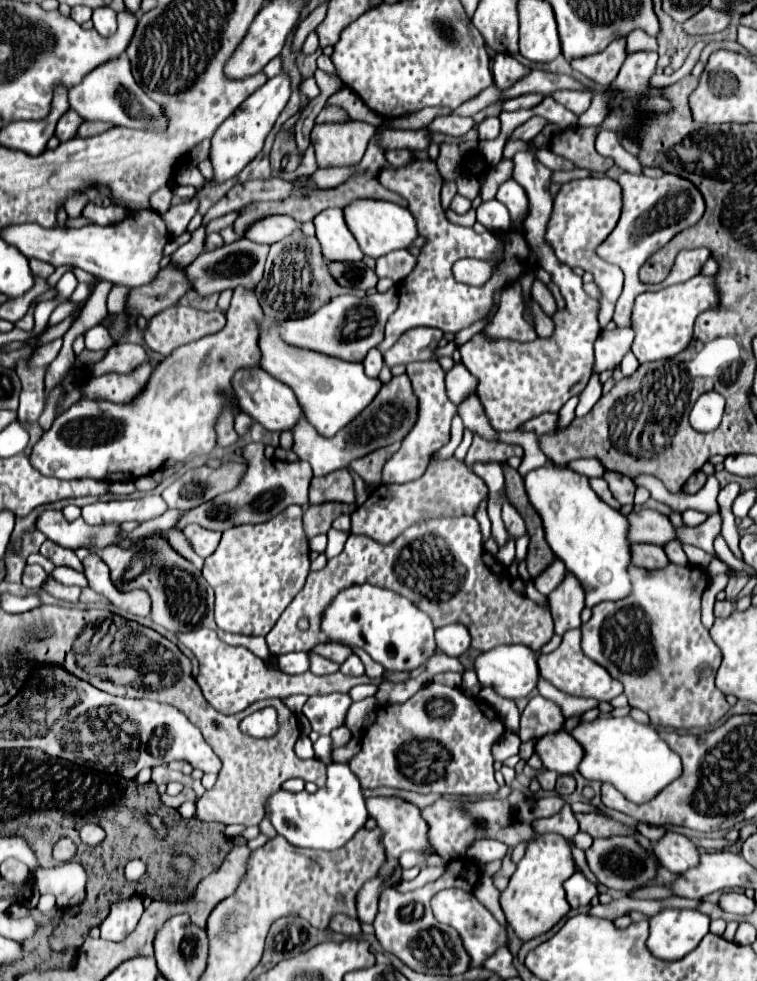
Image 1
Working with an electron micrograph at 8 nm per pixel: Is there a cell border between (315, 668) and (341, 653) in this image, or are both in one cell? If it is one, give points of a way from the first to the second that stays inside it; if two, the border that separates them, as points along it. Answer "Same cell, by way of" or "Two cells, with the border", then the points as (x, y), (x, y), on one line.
Two cells, with the border (313, 651), (340, 665)

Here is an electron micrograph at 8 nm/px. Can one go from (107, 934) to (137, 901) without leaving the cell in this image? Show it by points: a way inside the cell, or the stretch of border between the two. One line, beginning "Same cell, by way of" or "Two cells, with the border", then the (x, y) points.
Same cell, by way of (121, 915)

